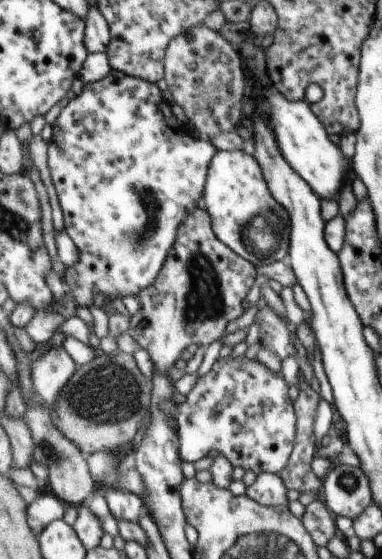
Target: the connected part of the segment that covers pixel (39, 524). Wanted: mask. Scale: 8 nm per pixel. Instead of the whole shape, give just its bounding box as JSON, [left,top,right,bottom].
[27,490,65,534]

